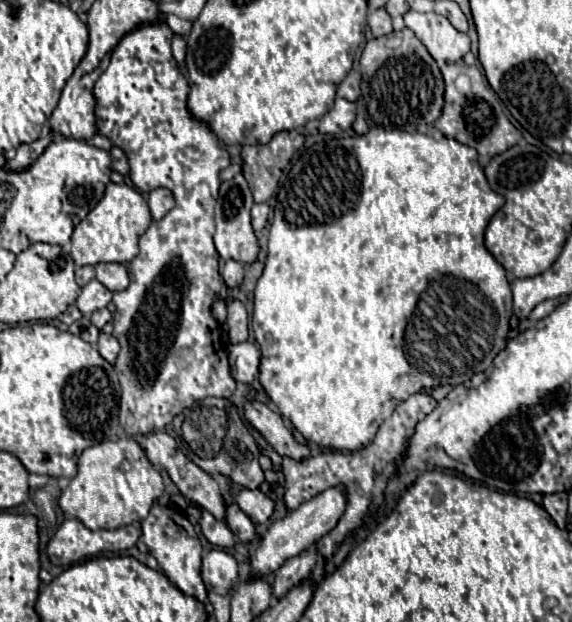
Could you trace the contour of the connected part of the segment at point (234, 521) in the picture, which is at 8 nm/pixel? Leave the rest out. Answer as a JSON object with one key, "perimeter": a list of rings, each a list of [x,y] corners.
{"perimeter":[[[234,502],[228,504],[226,510],[228,510],[228,514],[226,514],[226,524],[230,526],[230,530],[232,530],[242,542],[250,542],[250,540],[254,538],[254,534],[256,534],[252,520],[250,520]]]}

